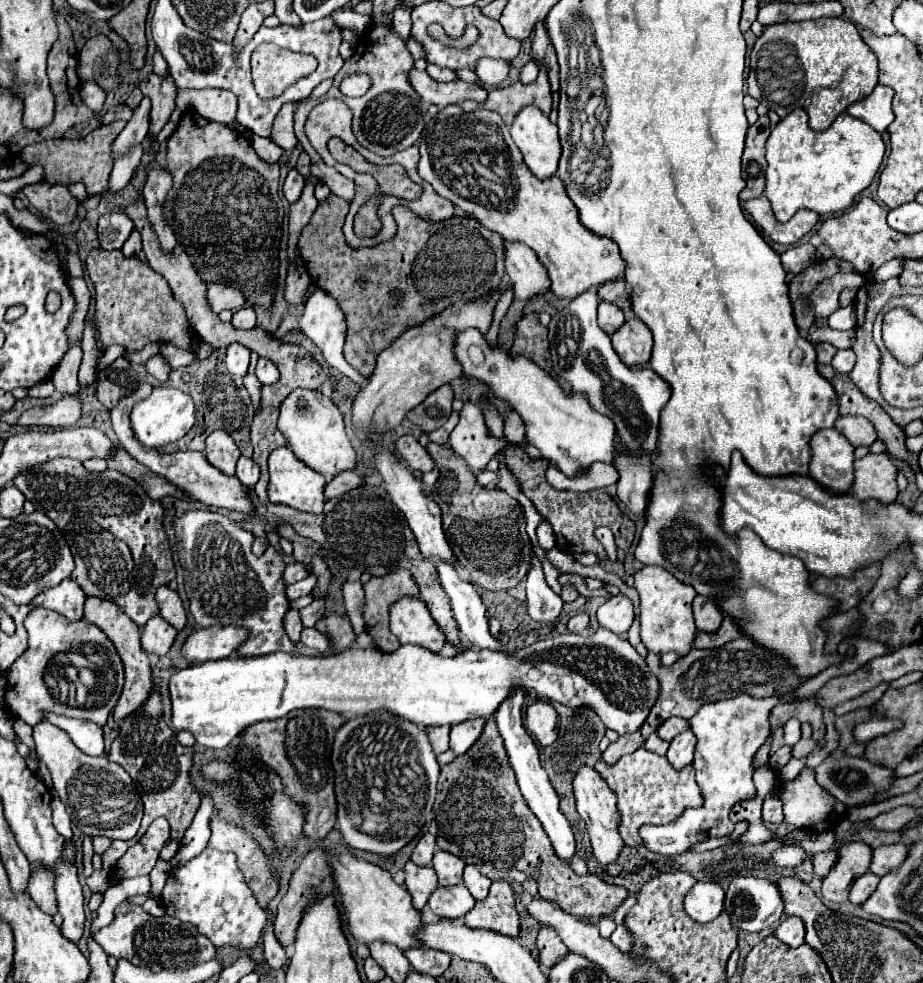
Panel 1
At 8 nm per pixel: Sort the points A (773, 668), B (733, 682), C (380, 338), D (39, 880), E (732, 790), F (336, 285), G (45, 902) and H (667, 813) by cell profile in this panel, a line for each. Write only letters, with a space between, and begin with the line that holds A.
A B
C F
D G
E
H

